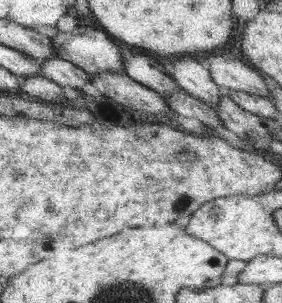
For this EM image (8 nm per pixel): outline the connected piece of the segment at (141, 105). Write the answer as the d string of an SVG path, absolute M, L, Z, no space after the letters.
M104 71L100 75L92 75L91 83L100 91L101 95L110 97L112 101L130 107L130 111L138 116L140 113L154 115L161 122L174 122L167 119L169 112L172 112L168 101L159 93L144 87L134 81L125 73L111 73Z

